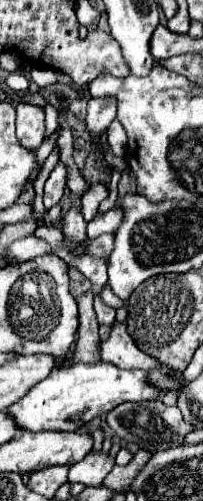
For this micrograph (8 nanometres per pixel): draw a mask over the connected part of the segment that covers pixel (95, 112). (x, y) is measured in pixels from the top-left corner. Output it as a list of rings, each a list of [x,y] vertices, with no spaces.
[[[91,97],[87,105],[87,129],[89,133],[103,133],[117,115],[117,97]]]

